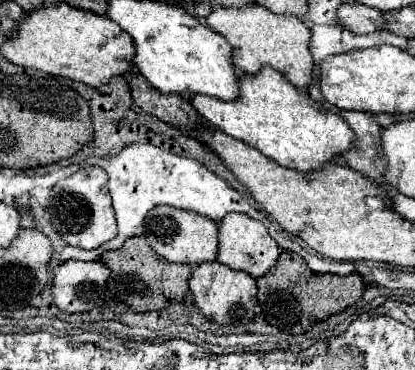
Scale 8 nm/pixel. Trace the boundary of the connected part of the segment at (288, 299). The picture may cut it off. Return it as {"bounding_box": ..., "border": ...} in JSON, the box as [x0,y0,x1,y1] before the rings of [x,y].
{"bounding_box":[257,253,365,335],"border":[[[281,253],[275,267],[257,279],[257,287],[257,299],[267,323],[277,327],[279,331],[293,335],[301,335],[315,323],[321,323],[331,315],[337,315],[355,305],[365,291],[365,283],[359,273],[351,273],[345,277],[331,273],[313,273],[309,271],[303,257],[299,257],[297,253]]]}

